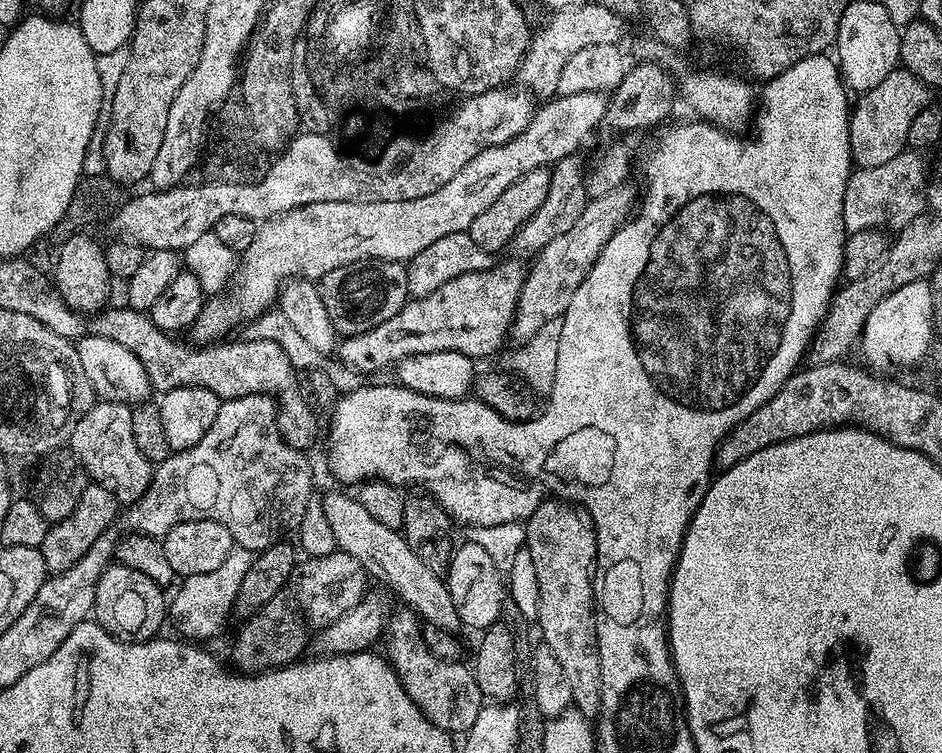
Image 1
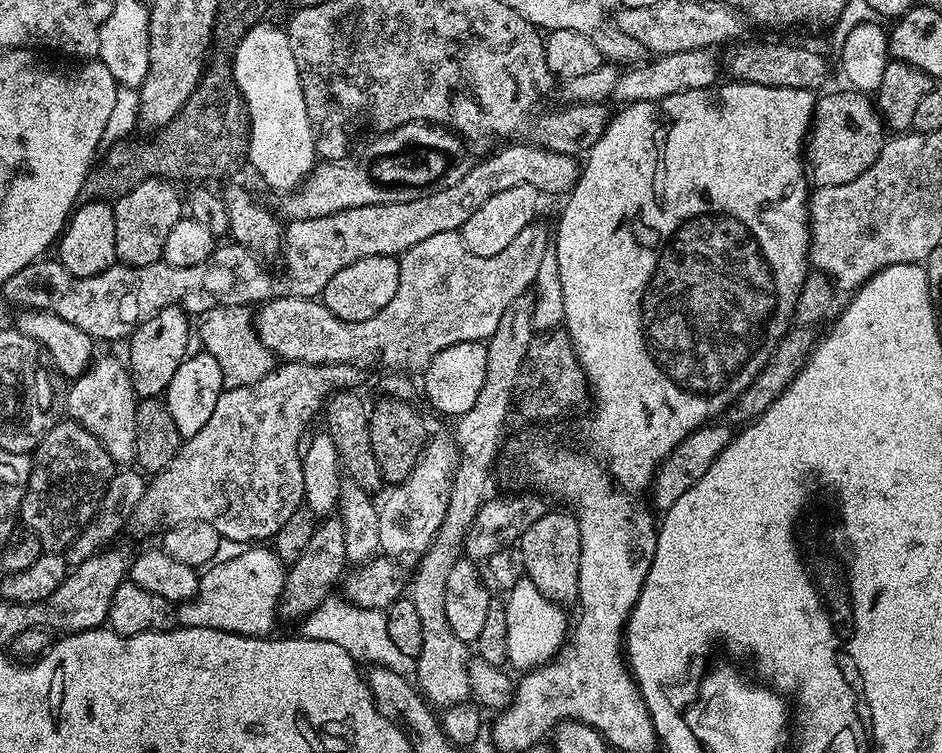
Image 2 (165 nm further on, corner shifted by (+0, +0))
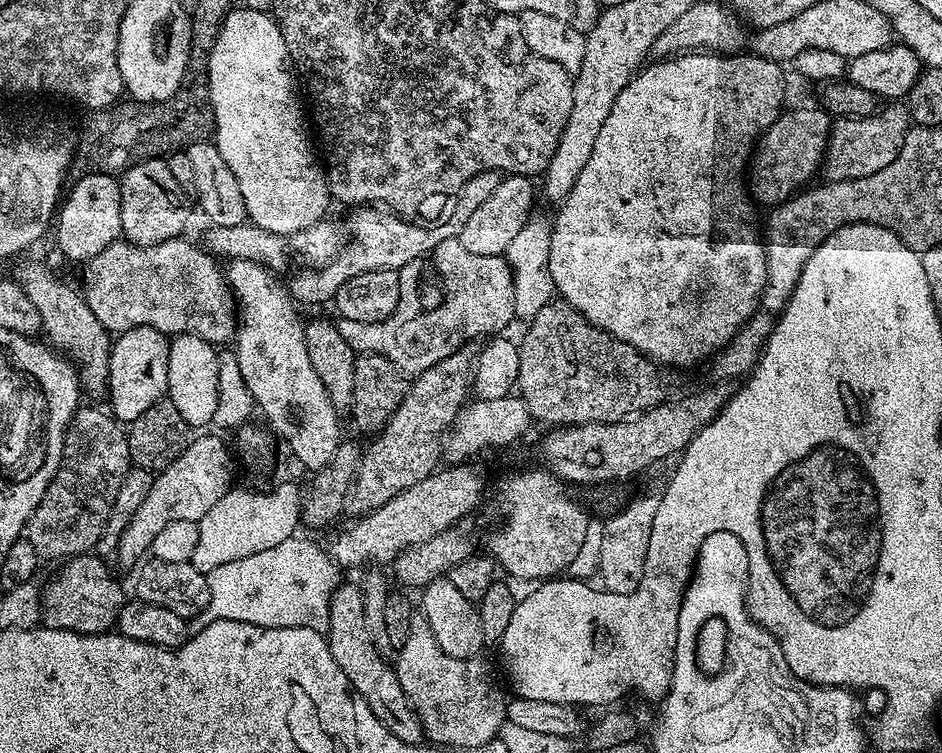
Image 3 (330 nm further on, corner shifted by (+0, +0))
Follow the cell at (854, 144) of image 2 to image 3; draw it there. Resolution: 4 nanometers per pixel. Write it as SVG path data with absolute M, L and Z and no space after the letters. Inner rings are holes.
M823 107L788 111L781 111L780 117L768 127L750 164L750 184L754 189L755 199L760 199L767 206L779 205L793 194L799 193L809 183L807 180L819 170L820 163L822 168L830 152L834 120Z

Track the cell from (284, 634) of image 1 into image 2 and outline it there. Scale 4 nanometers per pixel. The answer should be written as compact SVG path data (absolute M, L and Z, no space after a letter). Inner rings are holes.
M325 517L317 525L314 534L310 536L309 545L302 550L301 557L297 558L285 571L278 609L279 617L302 620L312 613L335 589L334 584L339 583L347 566L343 525L339 517Z

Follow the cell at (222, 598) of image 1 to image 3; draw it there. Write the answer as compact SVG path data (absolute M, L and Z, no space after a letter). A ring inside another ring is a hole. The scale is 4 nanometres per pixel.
M291 538L271 547L270 550L259 551L248 558L238 561L223 563L207 574L210 602L200 616L192 617L190 628L193 633L201 632L208 628L210 622L226 620L233 624L250 622L254 626L263 628L314 628L324 630L328 627L330 602L337 588L342 583L341 565L327 551L324 552L316 544L308 540Z

